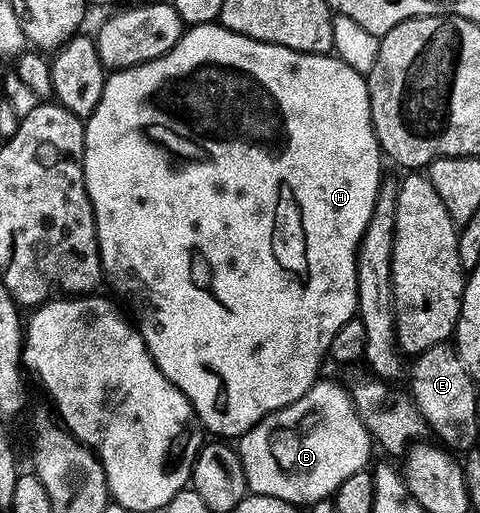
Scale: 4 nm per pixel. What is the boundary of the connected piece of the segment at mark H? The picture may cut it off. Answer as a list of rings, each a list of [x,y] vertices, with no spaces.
[[[207,22],[201,26],[187,27],[184,35],[178,40],[178,44],[174,44],[174,48],[170,48],[170,52],[149,62],[143,62],[141,66],[113,70],[105,77],[102,100],[98,100],[98,108],[94,108],[94,112],[86,120],[84,127],[84,179],[92,201],[92,211],[96,217],[96,239],[100,249],[100,265],[107,281],[109,278],[113,288],[128,301],[128,306],[132,309],[131,317],[134,319],[134,325],[140,331],[142,340],[152,354],[156,366],[192,401],[195,417],[204,418],[205,424],[216,433],[213,435],[224,440],[232,440],[239,435],[248,433],[268,414],[272,414],[292,402],[297,402],[310,389],[313,382],[317,381],[319,374],[316,373],[320,370],[320,361],[329,353],[332,338],[348,321],[354,318],[358,310],[356,304],[356,252],[360,249],[360,241],[364,239],[368,221],[376,207],[376,200],[380,197],[382,189],[380,158],[382,159],[382,151],[372,125],[372,109],[368,99],[368,83],[365,75],[359,74],[357,70],[350,68],[350,64],[346,64],[332,54],[304,54],[301,50],[291,50],[273,42],[254,40],[250,36],[236,34],[216,22]]]

